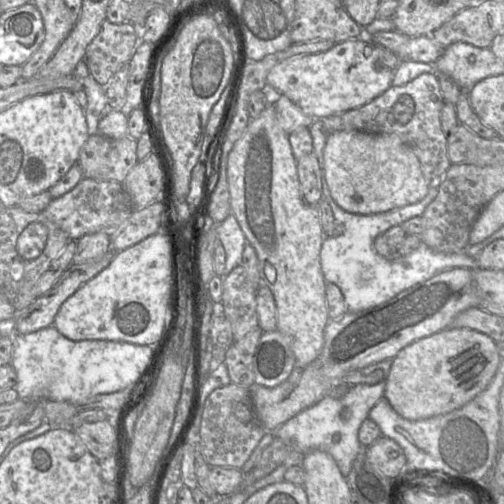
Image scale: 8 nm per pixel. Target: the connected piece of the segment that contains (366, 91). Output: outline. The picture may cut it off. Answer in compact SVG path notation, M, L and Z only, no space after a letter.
M369 37L349 39L336 43L331 49L316 54L298 54L276 64L267 74L266 85L272 93L288 97L301 110L314 119L321 119L359 108L384 93L392 86L394 71L386 66L377 66L379 47Z

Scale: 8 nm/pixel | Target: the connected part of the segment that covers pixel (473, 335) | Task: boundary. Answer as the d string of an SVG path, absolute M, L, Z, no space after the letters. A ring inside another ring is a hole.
M447 328L399 351L392 359L384 397L407 420L447 414L486 389L501 359L496 342L488 335L470 328Z

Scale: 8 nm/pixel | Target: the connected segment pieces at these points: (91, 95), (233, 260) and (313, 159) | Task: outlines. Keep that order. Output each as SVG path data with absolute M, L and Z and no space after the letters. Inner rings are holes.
M91 75L83 79L84 92L87 96L87 105L84 109L88 135L98 133L98 122L109 111L114 110L107 105L104 87Z
M233 213L216 225L216 233L226 253L224 274L228 275L236 266L241 265L247 239Z
M312 152L297 160L297 171L305 202L318 205L324 198L321 169L316 155Z

